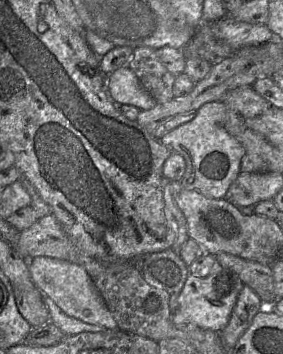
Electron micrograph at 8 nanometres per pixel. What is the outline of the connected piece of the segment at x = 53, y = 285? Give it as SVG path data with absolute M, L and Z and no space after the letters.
M51 257L28 259L30 276L43 296L50 298L65 314L92 325L119 330L105 301L87 271L80 265Z

